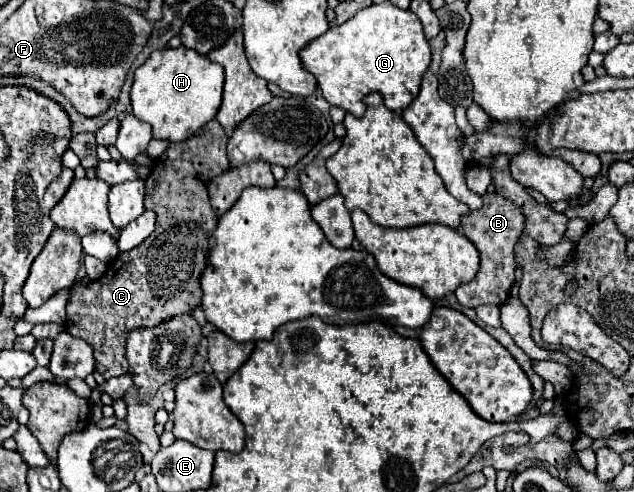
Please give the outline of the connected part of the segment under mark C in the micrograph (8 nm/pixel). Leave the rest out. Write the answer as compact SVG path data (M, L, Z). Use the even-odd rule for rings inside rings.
M211 120L209 124L205 124L205 128L201 128L201 132L195 132L189 140L185 140L185 142L181 142L181 144L169 144L169 148L165 150L165 154L155 160L155 164L153 164L153 168L151 168L151 174L149 174L149 178L145 180L145 186L147 186L147 192L145 192L145 208L151 208L151 210L157 214L157 224L155 224L153 234L151 234L147 240L143 240L143 244L139 244L137 248L131 248L129 252L121 252L121 254L107 266L105 274L103 274L99 280L91 280L89 284L83 284L81 280L77 280L75 286L71 288L69 302L67 302L67 324L65 324L65 330L67 330L69 334L73 334L73 336L79 336L79 338L87 340L87 342L93 346L93 350L95 350L95 368L97 368L97 372L101 372L101 374L105 376L105 380L109 380L109 378L113 378L113 376L123 376L123 374L127 374L127 366L129 366L129 364L125 364L125 340L129 338L129 332L131 332L133 328L155 328L157 324L161 324L161 322L165 322L165 320L169 320L169 318L173 318L173 316L193 312L193 310L201 304L201 286L199 286L199 280L201 280L201 272L203 272L203 268L205 268L205 264L207 264L207 258L209 258L209 238L211 238L211 234L213 234L215 228L217 228L217 216L215 216L215 212L213 212L213 208L211 208L211 204L209 204L209 196L207 196L207 182L209 182L211 178L215 178L215 176L219 176L219 174L223 174L223 172L229 170L227 140L229 140L229 136L227 136L227 132L221 128L221 124L219 124L217 120Z

